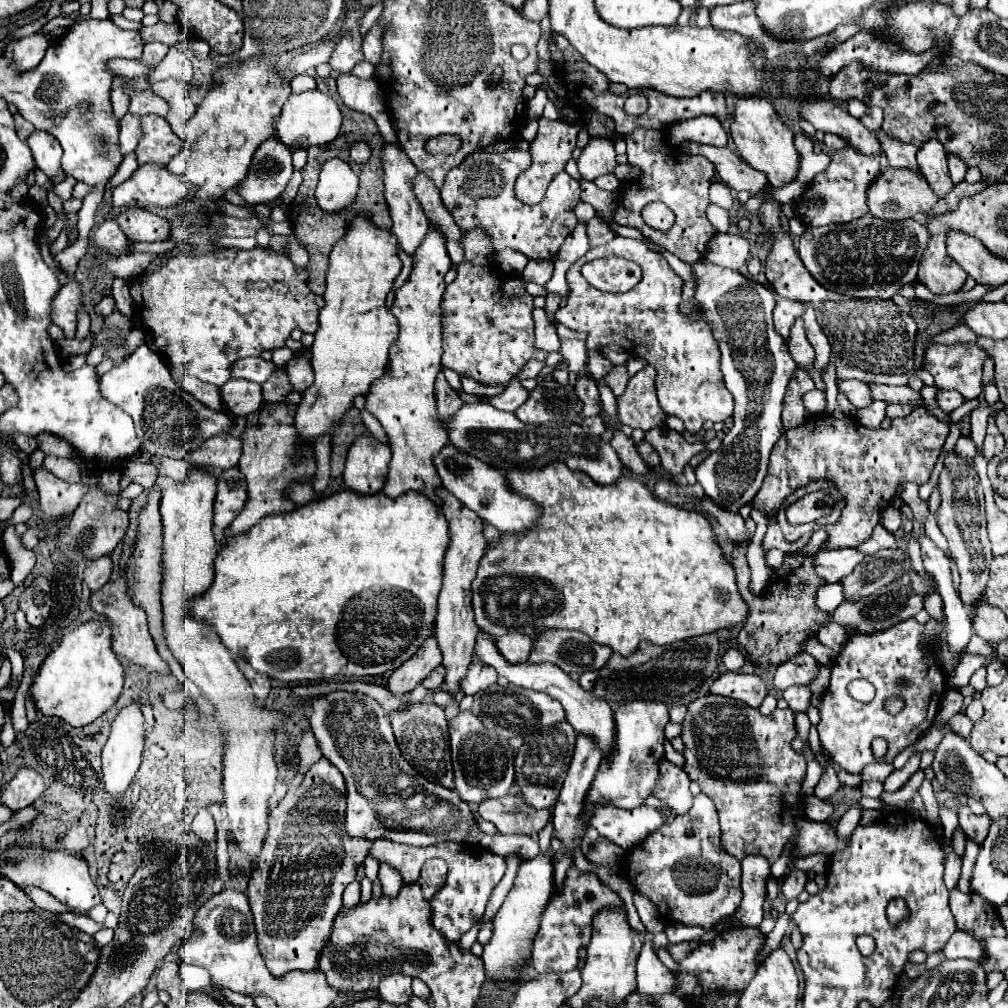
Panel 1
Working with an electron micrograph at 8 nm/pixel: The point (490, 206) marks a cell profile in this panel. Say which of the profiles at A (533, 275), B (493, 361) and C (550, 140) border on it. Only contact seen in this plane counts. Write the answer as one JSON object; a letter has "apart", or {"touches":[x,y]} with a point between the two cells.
{"A":{"touches":[541,259]},"B":{"touches":[485,233]},"C":{"touches":[546,187]}}

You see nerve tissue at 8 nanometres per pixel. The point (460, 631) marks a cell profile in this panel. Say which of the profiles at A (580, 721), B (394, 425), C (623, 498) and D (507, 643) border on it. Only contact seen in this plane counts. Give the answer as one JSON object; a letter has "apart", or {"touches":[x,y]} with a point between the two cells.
{"A":{"touches":[475,642]},"B":{"touches":[439,496]},"C":{"touches":[470,589]},"D":"apart"}

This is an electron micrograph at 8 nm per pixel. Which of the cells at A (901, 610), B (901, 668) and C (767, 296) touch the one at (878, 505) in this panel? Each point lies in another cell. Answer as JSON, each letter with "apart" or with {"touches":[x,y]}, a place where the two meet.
{"A":"apart","B":"apart","C":{"touches":[768,467]}}

